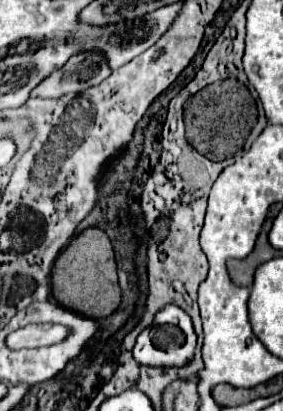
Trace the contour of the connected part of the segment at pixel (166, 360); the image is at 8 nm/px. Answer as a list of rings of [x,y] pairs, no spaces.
[[[166,305],[154,315],[152,325],[148,325],[136,337],[132,355],[140,365],[186,365],[192,359],[194,349],[196,349],[196,333],[192,329],[190,315],[176,305]]]

